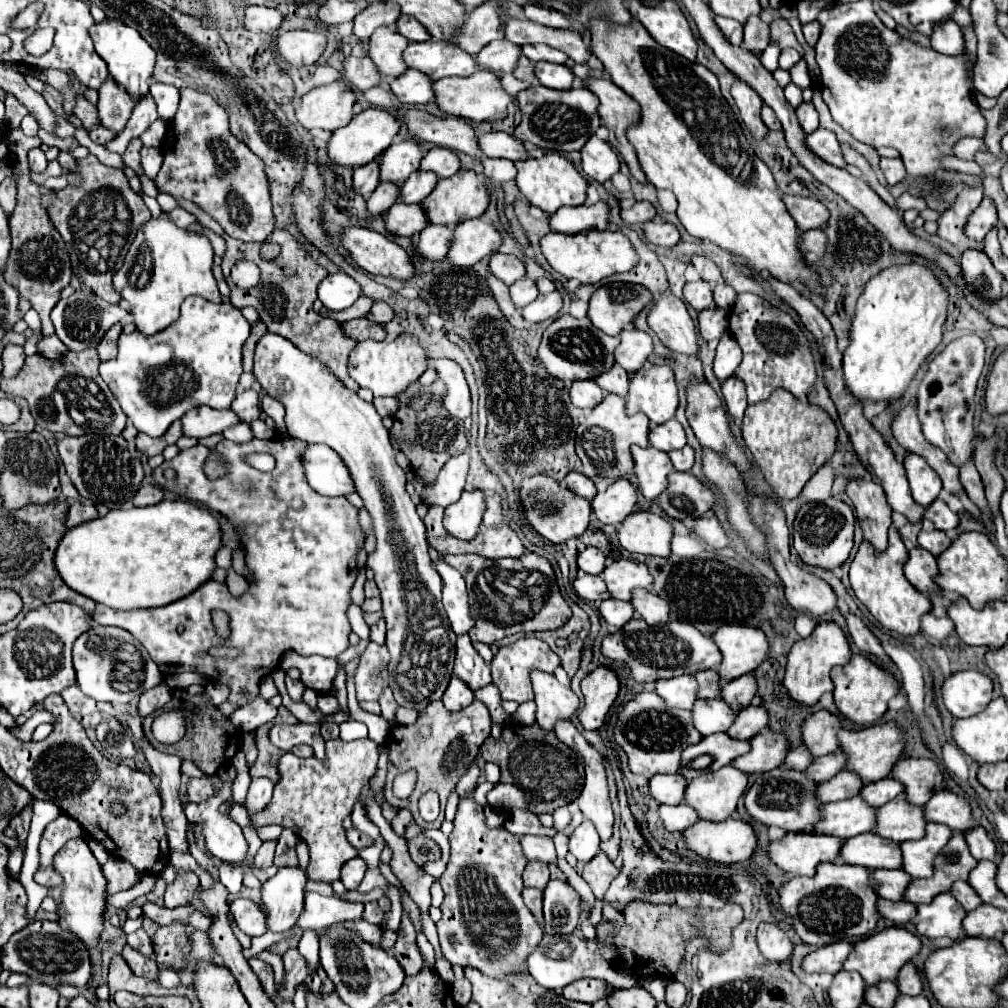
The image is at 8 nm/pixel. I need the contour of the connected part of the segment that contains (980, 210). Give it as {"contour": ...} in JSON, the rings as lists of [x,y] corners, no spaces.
{"contour":[[[982,198],[980,206],[974,210],[974,214],[970,216],[968,224],[966,224],[966,236],[982,242],[984,236],[994,228],[998,226],[998,212],[996,212],[996,206],[994,202],[990,202],[990,198]]]}

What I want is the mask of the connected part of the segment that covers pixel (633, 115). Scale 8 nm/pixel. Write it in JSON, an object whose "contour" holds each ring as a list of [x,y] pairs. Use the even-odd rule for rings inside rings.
{"contour":[[[590,78],[590,90],[600,98],[600,106],[598,106],[598,114],[602,118],[602,124],[610,130],[610,144],[622,154],[622,158],[626,160],[632,176],[638,182],[646,182],[646,176],[640,168],[638,156],[634,154],[634,146],[630,146],[628,138],[626,138],[626,130],[632,124],[638,124],[640,120],[640,106],[634,98],[630,98],[624,90],[620,90],[614,82],[610,80],[596,80]]]}

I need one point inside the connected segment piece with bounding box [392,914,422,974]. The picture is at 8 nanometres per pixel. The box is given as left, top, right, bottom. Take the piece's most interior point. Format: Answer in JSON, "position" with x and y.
{"position":[405,951]}

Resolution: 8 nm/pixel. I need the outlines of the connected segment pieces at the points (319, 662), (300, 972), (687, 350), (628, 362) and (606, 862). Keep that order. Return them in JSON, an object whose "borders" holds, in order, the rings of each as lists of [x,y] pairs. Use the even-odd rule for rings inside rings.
{"borders":[[[[294,652],[284,654],[284,668],[298,668],[302,672],[302,682],[306,688],[316,692],[332,690],[332,680],[338,672],[338,664],[334,658],[324,656],[300,656]]],[[[290,948],[284,956],[284,966],[286,966],[286,986],[280,988],[280,996],[286,1000],[292,1000],[294,996],[294,988],[298,982],[302,982],[308,974],[310,974],[310,966],[306,966],[306,960],[302,958],[302,954],[296,948]]],[[[668,290],[654,300],[654,308],[648,314],[648,324],[666,348],[686,356],[696,356],[700,352],[696,326],[692,326],[686,304]]],[[[628,326],[620,334],[620,346],[616,348],[614,358],[628,374],[634,374],[634,370],[640,370],[648,362],[652,350],[652,338],[646,332]]],[[[600,852],[596,854],[586,866],[584,866],[584,872],[582,872],[582,878],[588,882],[588,886],[592,888],[594,896],[598,902],[602,902],[602,896],[604,892],[608,890],[610,882],[620,874],[620,868],[614,866],[614,862],[608,858],[608,854]]]]}

